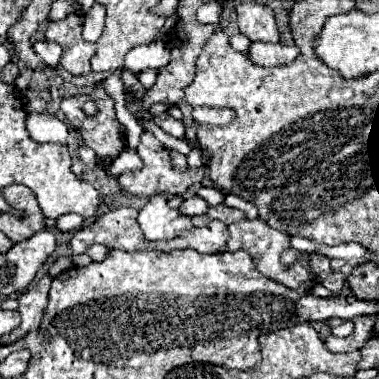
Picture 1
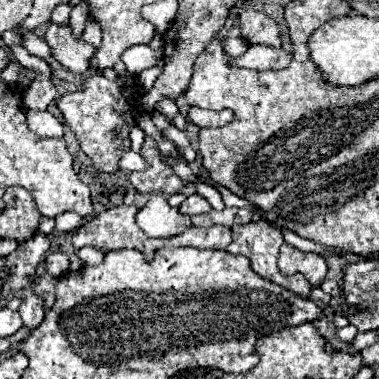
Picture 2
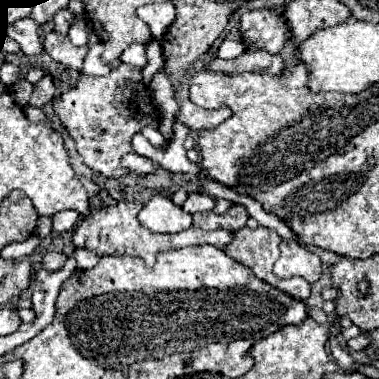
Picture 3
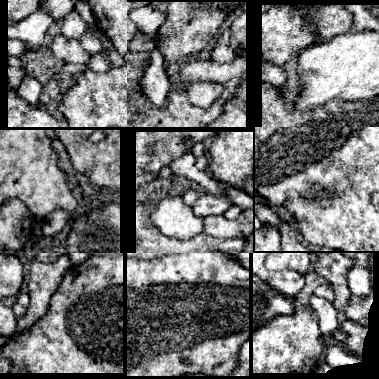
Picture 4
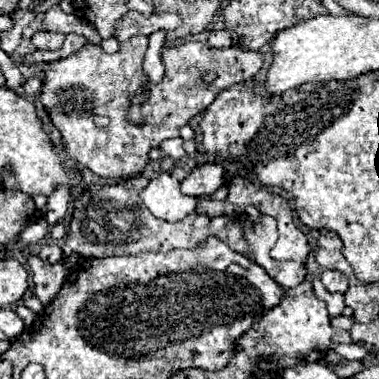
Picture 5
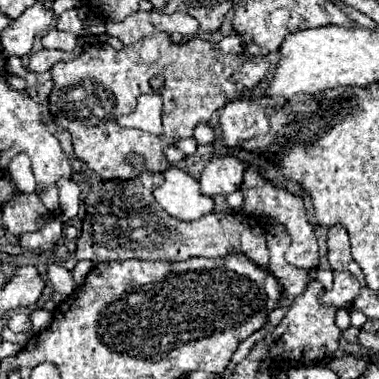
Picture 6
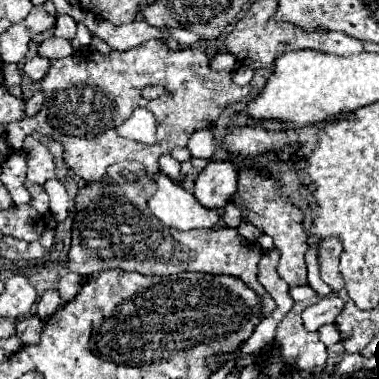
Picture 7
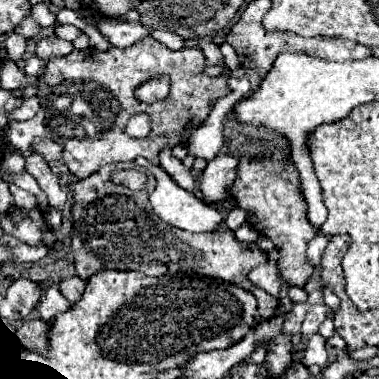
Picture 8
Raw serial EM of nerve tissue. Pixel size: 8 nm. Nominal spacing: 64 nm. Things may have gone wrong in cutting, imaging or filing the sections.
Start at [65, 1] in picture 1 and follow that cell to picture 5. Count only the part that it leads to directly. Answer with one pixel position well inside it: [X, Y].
[55, 19]

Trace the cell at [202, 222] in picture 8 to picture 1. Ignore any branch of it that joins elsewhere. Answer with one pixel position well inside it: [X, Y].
[157, 220]

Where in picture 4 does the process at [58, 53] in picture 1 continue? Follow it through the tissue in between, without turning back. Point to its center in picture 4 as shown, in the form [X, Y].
[32, 31]

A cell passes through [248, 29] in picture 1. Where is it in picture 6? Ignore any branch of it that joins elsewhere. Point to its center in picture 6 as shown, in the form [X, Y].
[276, 10]

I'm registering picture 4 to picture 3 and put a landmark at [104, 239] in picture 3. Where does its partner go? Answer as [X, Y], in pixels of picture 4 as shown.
[98, 243]

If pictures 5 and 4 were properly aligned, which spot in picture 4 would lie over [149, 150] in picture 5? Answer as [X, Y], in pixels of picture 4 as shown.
[164, 167]

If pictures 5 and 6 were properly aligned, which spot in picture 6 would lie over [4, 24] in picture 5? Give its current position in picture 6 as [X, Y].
[17, 25]

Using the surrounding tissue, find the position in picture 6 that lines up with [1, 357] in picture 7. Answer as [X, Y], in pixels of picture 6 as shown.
[15, 351]

